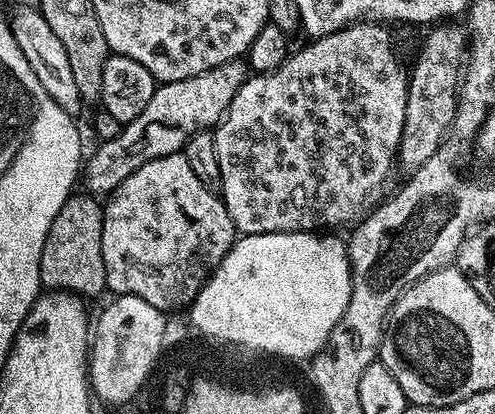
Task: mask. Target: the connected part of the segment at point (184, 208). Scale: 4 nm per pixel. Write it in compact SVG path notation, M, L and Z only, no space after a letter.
M182 152L157 158L151 162L144 163L140 168L136 168L114 189L114 193L109 195L107 202L110 203L105 203L102 211L102 239L100 240L102 264L104 276L106 277L106 290L114 296L119 294L138 296L140 300L146 300L148 304L152 304L152 308L163 312L178 310L181 306L183 308L189 307L193 303L194 297L201 292L202 286L206 283L207 278L214 273L215 266L222 261L222 258L229 252L230 247L236 241L234 222L228 216L225 202L222 201L221 197L215 191L204 188L204 184L200 184L200 180L193 174L192 168L188 164L185 153Z

